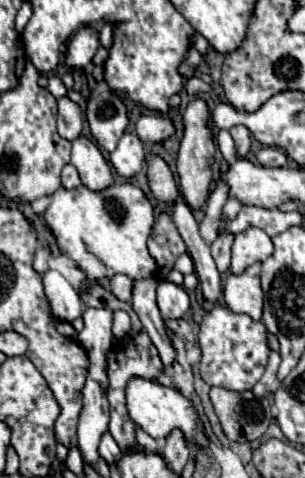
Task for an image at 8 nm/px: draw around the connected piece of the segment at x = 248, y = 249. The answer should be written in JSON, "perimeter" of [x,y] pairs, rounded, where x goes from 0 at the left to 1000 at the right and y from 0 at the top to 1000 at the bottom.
{"perimeter":[[[816,477],[803,485],[770,490],[764,502],[764,531],[757,531],[757,569],[797,573],[836,548],[862,548],[895,531],[889,498],[849,481]]]}

